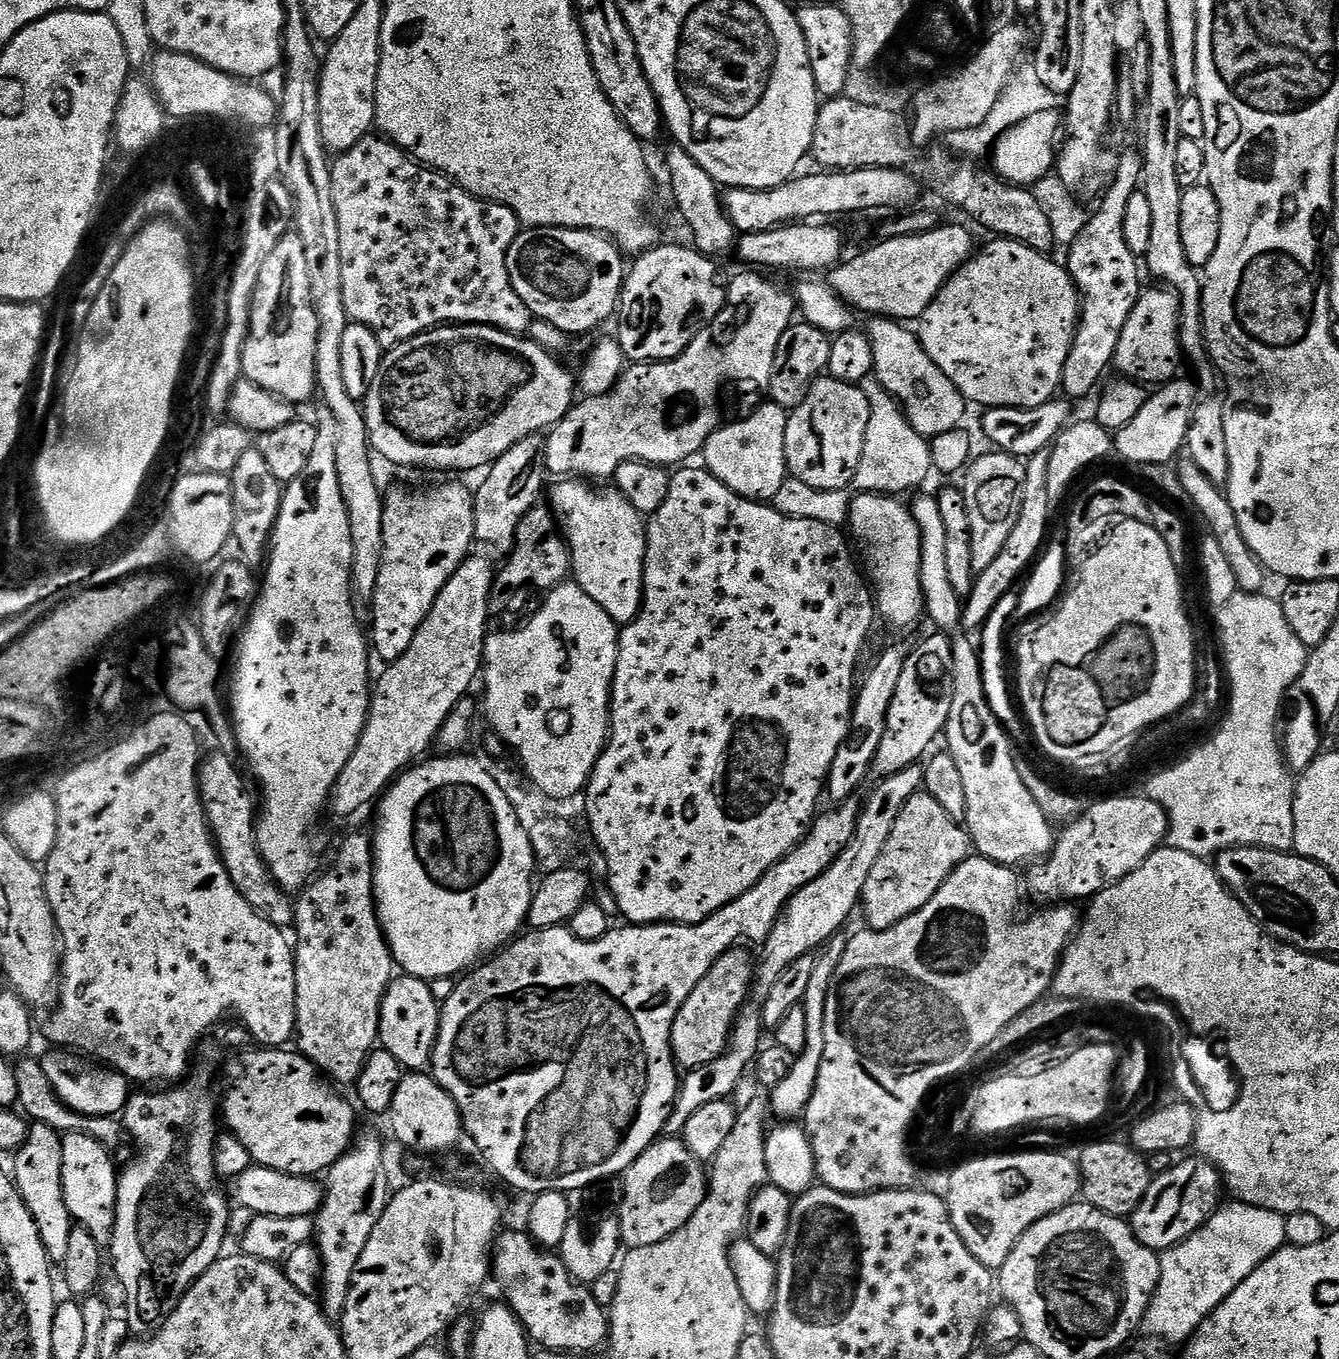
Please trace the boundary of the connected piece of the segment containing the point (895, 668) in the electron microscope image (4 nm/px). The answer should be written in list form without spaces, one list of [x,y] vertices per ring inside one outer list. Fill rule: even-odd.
[[[907,643],[890,645],[873,662],[868,677],[865,680],[863,677],[852,714],[852,728],[828,771],[826,796],[827,799],[832,799],[833,805],[839,806],[853,799],[857,795],[856,791],[863,786],[864,779],[872,776],[874,754],[878,754],[878,746],[882,746],[882,734],[886,734],[886,714],[890,714],[890,702],[894,702],[894,690],[898,690],[898,681],[902,679],[902,666],[906,666],[909,651]]]

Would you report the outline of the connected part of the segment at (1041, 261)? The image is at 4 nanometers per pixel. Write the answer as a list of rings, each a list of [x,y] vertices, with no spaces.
[[[992,238],[992,241],[984,249],[977,251],[971,260],[966,261],[959,270],[950,277],[942,286],[942,290],[930,302],[918,321],[918,335],[926,354],[934,358],[934,366],[958,386],[965,401],[976,404],[984,404],[985,409],[990,408],[1033,408],[1042,406],[1048,400],[1053,399],[1061,391],[1061,380],[1063,378],[1063,366],[1066,363],[1067,355],[1070,354],[1071,344],[1074,342],[1076,326],[1080,320],[1081,296],[1076,288],[1075,282],[1068,273],[1063,263],[1055,264],[1051,255],[1043,252],[1036,252],[1028,244],[1021,244],[1012,239]]]

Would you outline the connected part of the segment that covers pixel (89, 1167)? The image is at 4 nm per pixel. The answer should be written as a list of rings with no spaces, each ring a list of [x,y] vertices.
[[[84,1132],[63,1135],[62,1180],[63,1194],[72,1218],[91,1231],[102,1242],[112,1235],[116,1222],[118,1170],[114,1168],[111,1151],[100,1141]]]

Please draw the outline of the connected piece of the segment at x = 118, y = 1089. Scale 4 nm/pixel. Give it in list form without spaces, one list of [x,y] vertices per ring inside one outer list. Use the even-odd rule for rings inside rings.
[[[48,1050],[42,1056],[46,1070],[46,1078],[54,1086],[59,1098],[68,1108],[84,1116],[115,1116],[119,1117],[130,1101],[130,1081],[127,1076],[117,1072],[115,1068],[101,1066],[83,1055],[72,1050]]]

